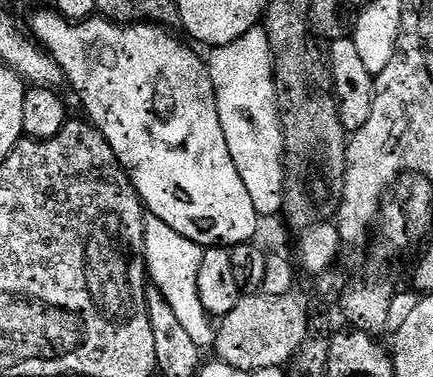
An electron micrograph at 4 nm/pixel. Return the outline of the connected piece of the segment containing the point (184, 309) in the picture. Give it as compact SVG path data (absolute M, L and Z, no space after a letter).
M147 215L146 271L149 279L153 287L164 294L168 306L172 306L172 311L184 326L185 332L192 337L192 342L196 342L198 348L206 350L213 345L216 324L204 310L204 302L200 302L200 290L196 286L203 251L202 245L184 238L184 234L176 234L176 230L168 226L168 222L160 222L160 218Z

